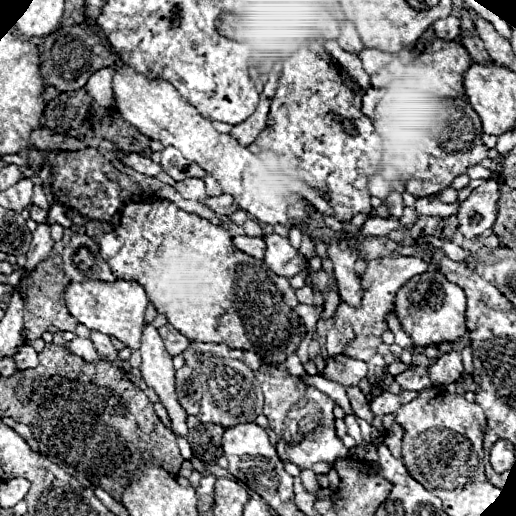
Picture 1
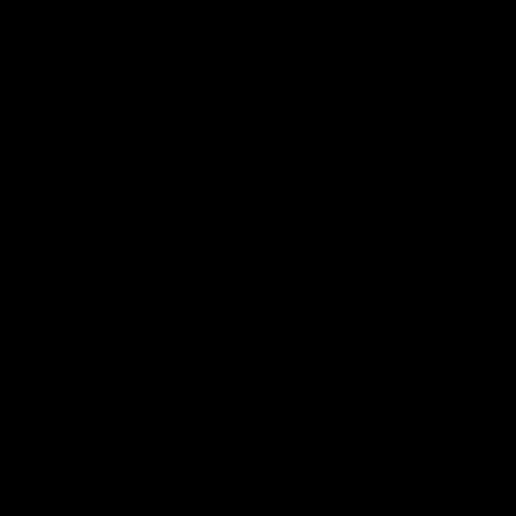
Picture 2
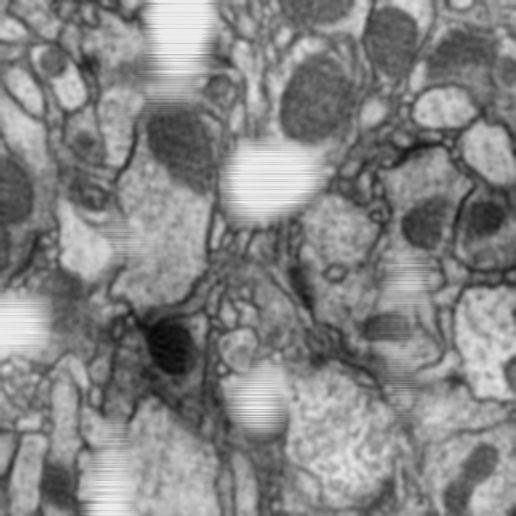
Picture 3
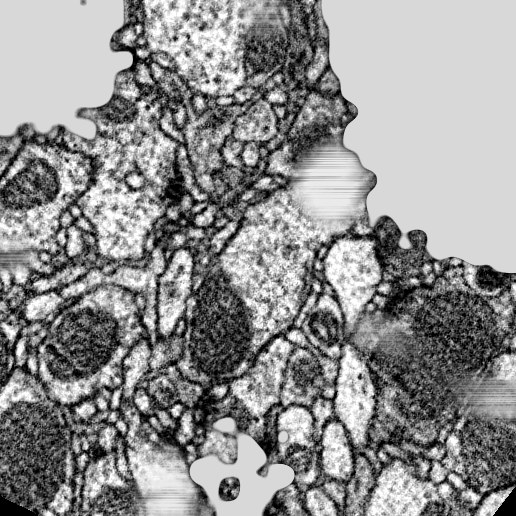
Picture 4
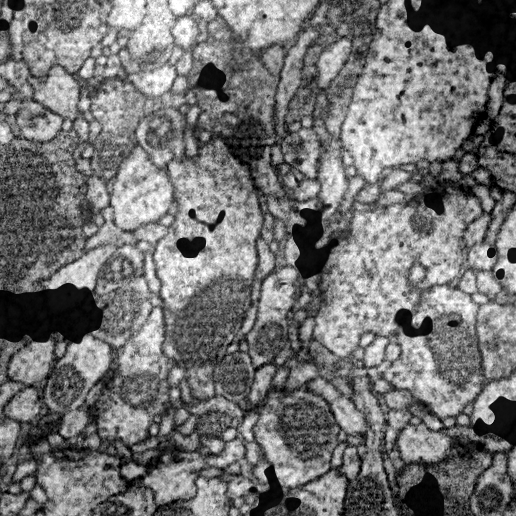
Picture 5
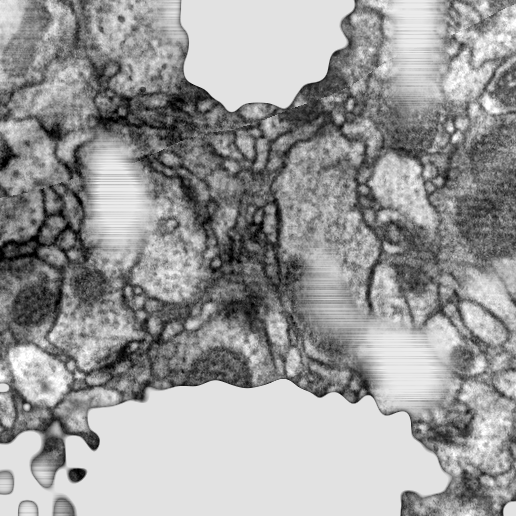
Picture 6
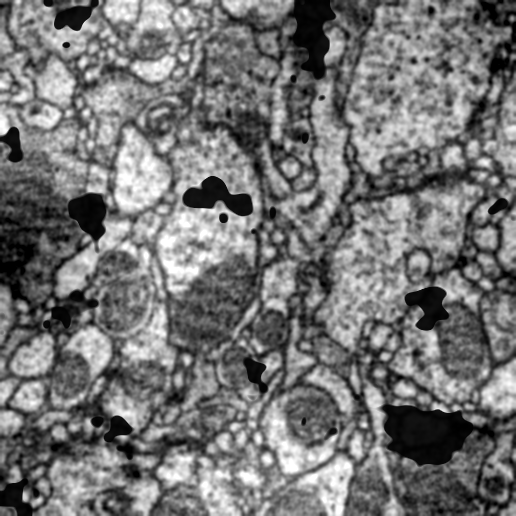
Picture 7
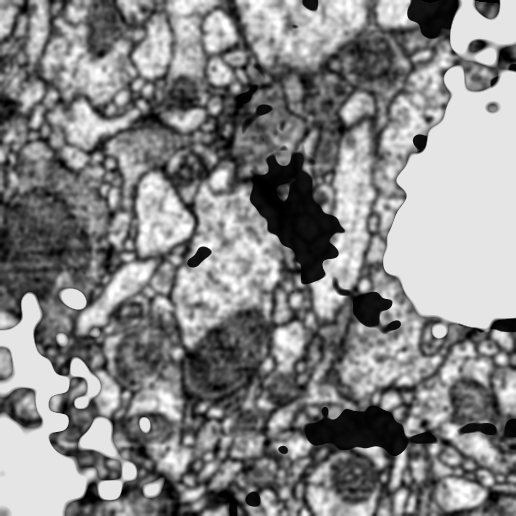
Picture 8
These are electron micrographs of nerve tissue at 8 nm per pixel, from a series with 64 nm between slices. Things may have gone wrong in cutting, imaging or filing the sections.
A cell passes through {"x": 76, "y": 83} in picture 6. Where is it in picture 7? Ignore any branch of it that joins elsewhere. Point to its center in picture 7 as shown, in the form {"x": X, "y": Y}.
{"x": 513, "y": 160}

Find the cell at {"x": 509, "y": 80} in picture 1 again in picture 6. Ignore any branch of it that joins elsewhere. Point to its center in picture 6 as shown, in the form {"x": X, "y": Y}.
{"x": 39, "y": 379}

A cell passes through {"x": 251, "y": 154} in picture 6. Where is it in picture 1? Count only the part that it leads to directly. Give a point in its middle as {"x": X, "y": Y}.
{"x": 193, "y": 188}

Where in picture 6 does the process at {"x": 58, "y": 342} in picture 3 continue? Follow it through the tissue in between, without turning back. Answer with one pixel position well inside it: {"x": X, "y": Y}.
{"x": 410, "y": 111}

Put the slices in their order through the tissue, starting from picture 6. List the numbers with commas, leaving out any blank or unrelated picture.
6, 3, 4, 5, 7, 8, 1

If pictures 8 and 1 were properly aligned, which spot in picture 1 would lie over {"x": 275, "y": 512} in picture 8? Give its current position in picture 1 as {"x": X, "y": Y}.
{"x": 418, "y": 378}

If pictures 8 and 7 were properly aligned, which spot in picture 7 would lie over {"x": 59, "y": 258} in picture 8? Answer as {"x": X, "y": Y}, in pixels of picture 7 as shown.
{"x": 40, "y": 213}

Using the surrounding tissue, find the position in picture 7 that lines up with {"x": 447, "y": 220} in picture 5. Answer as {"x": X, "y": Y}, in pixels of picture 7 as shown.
{"x": 448, "y": 208}

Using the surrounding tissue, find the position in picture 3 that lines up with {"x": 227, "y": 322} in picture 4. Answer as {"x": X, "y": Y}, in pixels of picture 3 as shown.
{"x": 176, "y": 156}

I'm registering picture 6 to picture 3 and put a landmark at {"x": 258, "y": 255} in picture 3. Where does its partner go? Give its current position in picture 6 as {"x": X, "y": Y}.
{"x": 225, "y": 205}

